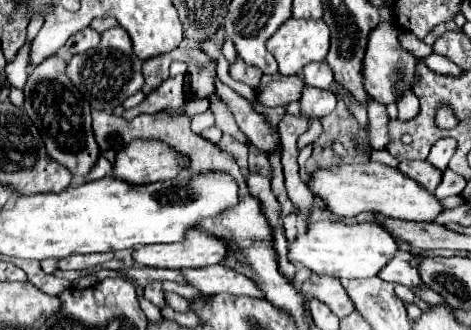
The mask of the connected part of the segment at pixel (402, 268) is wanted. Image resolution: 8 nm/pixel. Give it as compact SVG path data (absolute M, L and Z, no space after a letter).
M406 252L394 254L394 258L382 268L382 274L378 278L386 282L394 282L394 284L404 284L408 288L424 288L426 284L422 282L418 270L408 264L408 256L410 254Z

